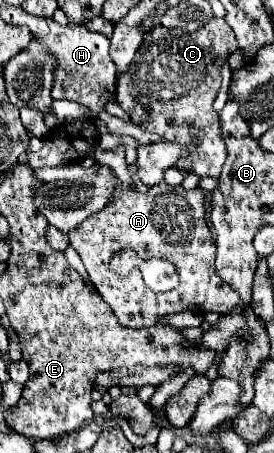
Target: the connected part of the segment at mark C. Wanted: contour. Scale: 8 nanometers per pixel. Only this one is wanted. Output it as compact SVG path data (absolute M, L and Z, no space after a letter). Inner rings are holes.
M215 17L209 23L205 23L201 29L197 29L195 33L179 31L179 27L169 29L163 25L155 25L143 37L143 43L131 63L131 71L127 71L127 75L123 75L123 79L119 79L119 83L117 83L115 101L129 113L133 123L139 123L143 129L147 129L151 133L159 133L167 141L171 141L171 139L179 139L179 143L181 141L189 143L191 139L199 141L197 149L189 157L179 159L179 167L183 167L191 173L197 173L197 175L219 177L221 167L227 157L223 135L221 135L221 121L219 121L219 113L213 109L213 101L221 87L221 63L235 49L237 49L237 39L235 39L235 33L231 31L231 27L227 27L225 19Z

